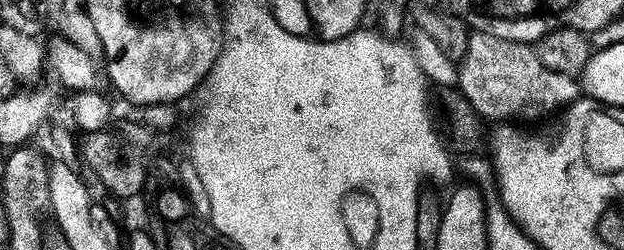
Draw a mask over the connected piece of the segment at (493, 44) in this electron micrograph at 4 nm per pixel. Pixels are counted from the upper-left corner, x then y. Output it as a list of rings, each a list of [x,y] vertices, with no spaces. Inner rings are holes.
[[[483,32],[471,34],[465,57],[458,63],[459,91],[481,117],[492,123],[512,123],[520,119],[516,117],[547,118],[581,96],[577,78],[550,71],[531,44]]]

